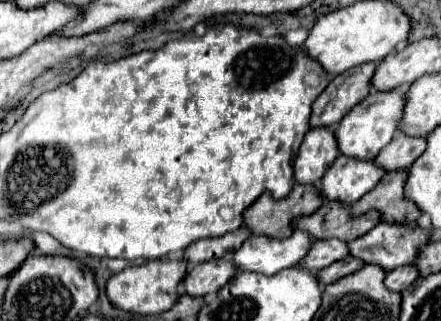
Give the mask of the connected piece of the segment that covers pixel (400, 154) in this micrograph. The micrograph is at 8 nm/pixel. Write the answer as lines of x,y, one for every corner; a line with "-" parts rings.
396,132
388,148
380,150
380,154
376,156
376,164
378,168
384,168
384,172
406,170
422,152
424,152
424,138
400,136

